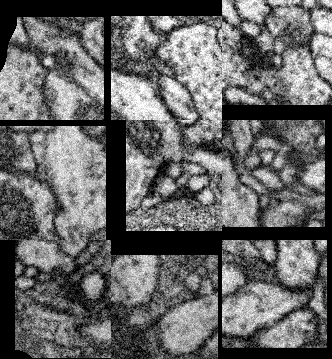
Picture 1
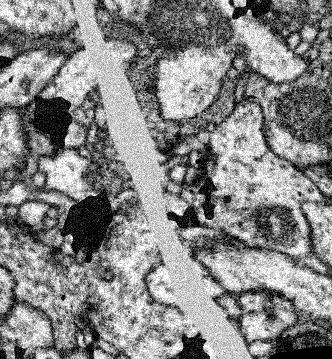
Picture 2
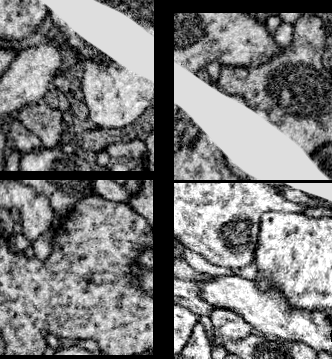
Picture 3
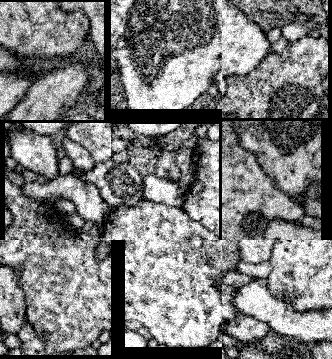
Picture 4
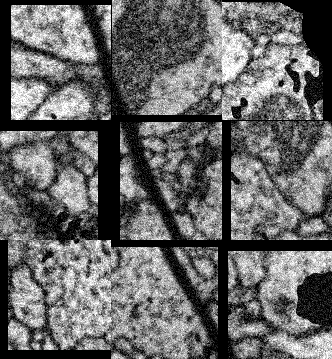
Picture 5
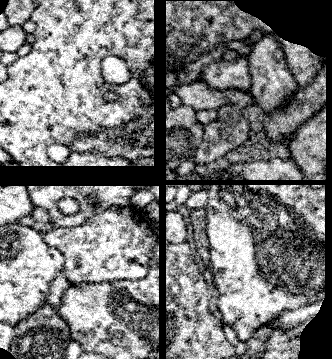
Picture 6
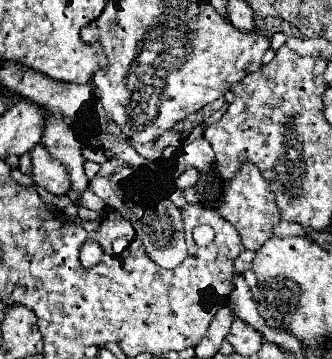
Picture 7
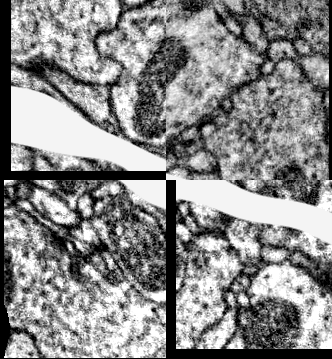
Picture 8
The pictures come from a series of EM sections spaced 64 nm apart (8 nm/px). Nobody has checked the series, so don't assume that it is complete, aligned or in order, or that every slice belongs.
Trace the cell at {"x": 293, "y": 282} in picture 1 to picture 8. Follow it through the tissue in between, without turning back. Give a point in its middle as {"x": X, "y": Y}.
{"x": 53, "y": 208}

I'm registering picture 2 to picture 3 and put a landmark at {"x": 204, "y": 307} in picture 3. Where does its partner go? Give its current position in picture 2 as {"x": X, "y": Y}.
{"x": 238, "y": 301}

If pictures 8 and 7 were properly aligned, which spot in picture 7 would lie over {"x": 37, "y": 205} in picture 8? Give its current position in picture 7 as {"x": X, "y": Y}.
{"x": 41, "y": 180}

